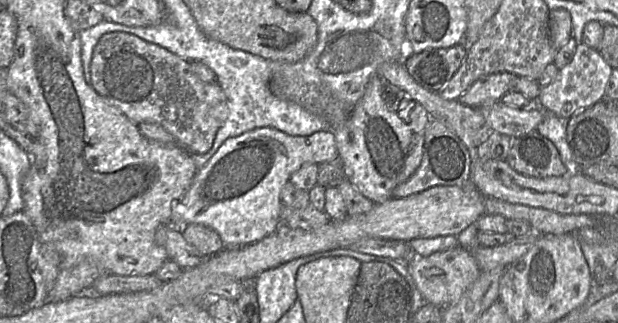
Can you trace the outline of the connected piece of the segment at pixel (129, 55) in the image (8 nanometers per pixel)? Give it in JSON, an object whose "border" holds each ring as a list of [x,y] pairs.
{"border":[[[126,32],[106,33],[99,39],[90,65],[90,85],[135,124],[159,124],[188,149],[199,154],[210,150],[218,129],[229,113],[226,96],[217,81],[201,81],[191,70],[190,61]]]}

